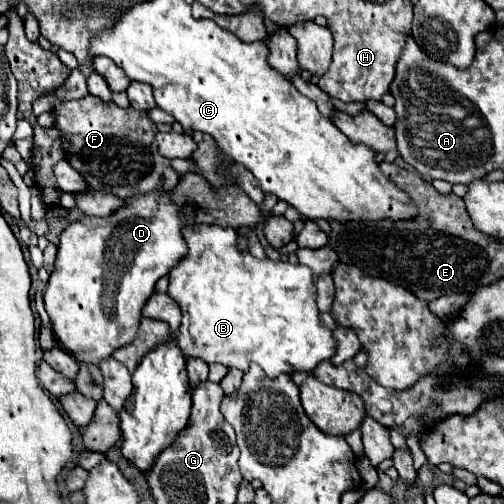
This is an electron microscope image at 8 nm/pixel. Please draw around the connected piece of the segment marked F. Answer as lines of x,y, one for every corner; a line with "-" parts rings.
86,95
84,99
78,99
78,101
66,101
58,105
54,113
56,113
56,127
60,129
60,139
68,155
68,163
86,179
88,187
112,191
122,199
132,195
142,195
144,191
156,191
156,189
170,191
176,187
180,175
172,169
170,159
158,153
158,147
154,141
154,135
158,129
150,121
148,113
136,111
132,107
122,109
116,103
112,101
104,103
100,97
94,97
94,95

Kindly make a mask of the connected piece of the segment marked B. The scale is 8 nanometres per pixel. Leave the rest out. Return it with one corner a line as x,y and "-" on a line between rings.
196,225
196,227
188,227
188,231
184,231
184,239
188,243
188,255
184,259
180,259
180,263
176,267
172,267
172,271
168,273
168,295
178,303
180,311
182,311
182,325
178,329
176,335
176,343
180,345
184,357
196,357
196,359
204,359
206,363
222,363
226,367
236,367
240,371
248,371
250,363
258,363
264,373
268,377
278,377
282,373
296,373
296,371
312,371
320,361
326,361
334,355
334,337
332,331
328,331
326,327
320,325
318,319
318,307
316,307
316,283
312,279
312,271
304,265
290,265
290,263
282,263
282,261
270,261
270,259
256,259
250,253
242,255
236,247
236,231
232,227
218,227
218,225

